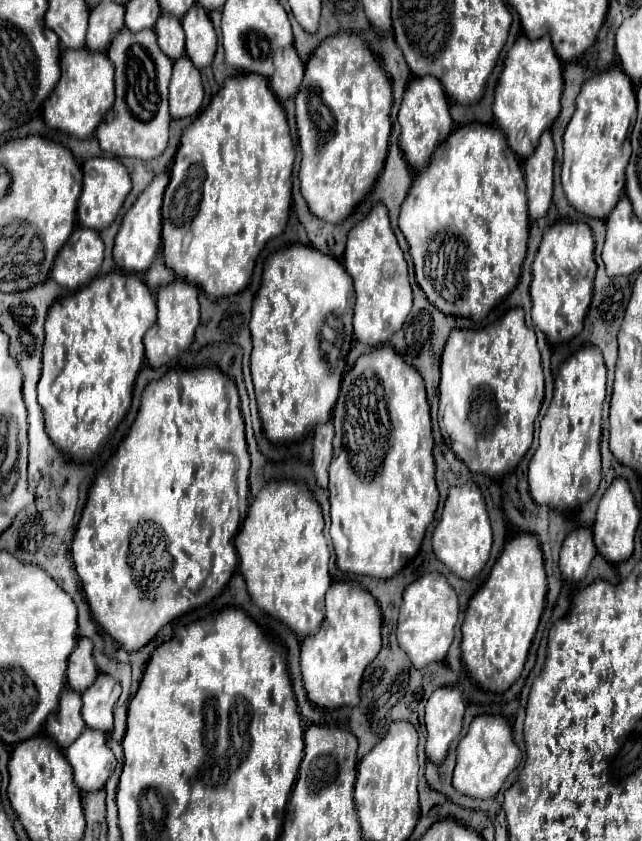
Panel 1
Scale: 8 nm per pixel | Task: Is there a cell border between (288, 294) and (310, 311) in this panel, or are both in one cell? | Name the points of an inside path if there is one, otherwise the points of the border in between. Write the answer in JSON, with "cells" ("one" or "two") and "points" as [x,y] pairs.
{"cells":"one","points":[[292,294],[312,303]]}

